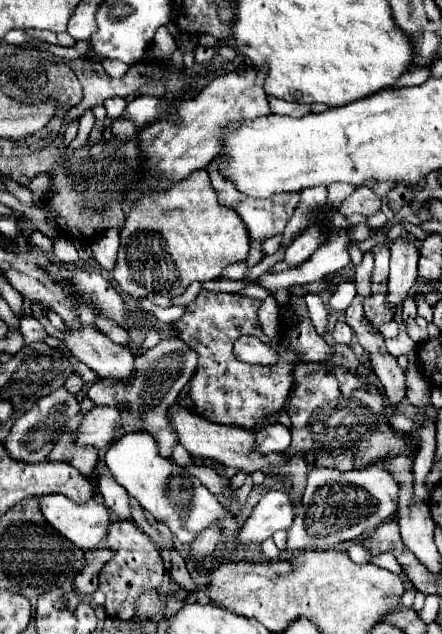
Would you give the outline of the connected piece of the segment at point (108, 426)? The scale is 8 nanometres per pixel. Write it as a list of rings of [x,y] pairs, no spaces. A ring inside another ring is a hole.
[[[95,406],[85,414],[85,420],[75,430],[73,438],[81,444],[91,444],[105,448],[115,440],[115,434],[121,430],[121,412],[115,406]]]

